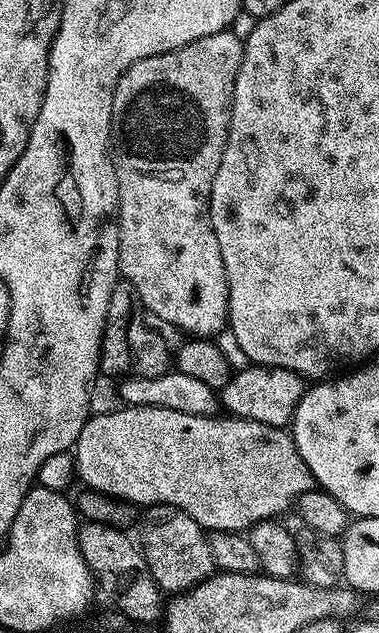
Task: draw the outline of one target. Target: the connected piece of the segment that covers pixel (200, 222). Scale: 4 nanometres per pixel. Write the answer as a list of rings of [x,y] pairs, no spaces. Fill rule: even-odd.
[[[230,31],[217,35],[205,35],[205,39],[197,39],[180,49],[174,49],[161,55],[153,55],[133,63],[121,75],[111,97],[111,143],[109,156],[117,175],[117,191],[119,207],[117,224],[119,227],[119,271],[122,280],[131,284],[134,296],[151,312],[152,318],[160,317],[165,323],[177,327],[180,334],[191,339],[211,339],[225,329],[227,325],[227,280],[221,263],[221,251],[217,247],[215,232],[211,229],[209,216],[209,198],[213,187],[213,175],[217,175],[217,167],[221,167],[221,155],[227,142],[227,128],[231,118],[231,96],[237,79],[237,71],[243,58],[243,41],[237,39]]]

